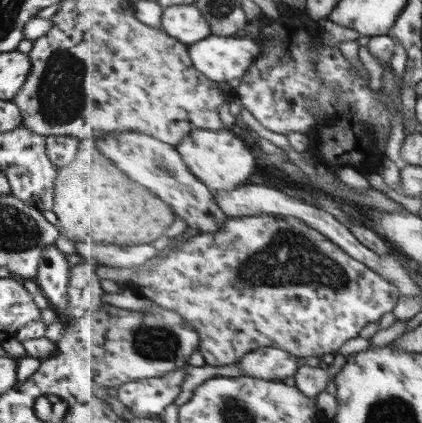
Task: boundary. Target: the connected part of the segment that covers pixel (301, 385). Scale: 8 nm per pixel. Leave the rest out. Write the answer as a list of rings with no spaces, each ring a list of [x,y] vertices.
[[[340,353],[333,355],[333,362],[327,369],[317,367],[309,367],[309,365],[301,366],[295,375],[295,385],[311,399],[318,398],[329,387],[329,381],[335,381],[337,374],[341,371],[343,365],[347,361],[347,357]]]

